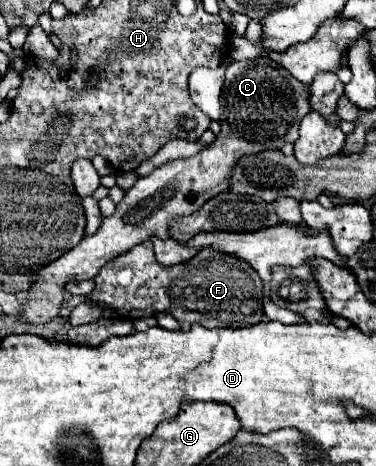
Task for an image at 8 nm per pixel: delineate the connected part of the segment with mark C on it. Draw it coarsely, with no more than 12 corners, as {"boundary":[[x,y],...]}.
{"boundary":[[268,56],[232,62],[220,134],[142,176],[94,236],[44,266],[22,320],[64,284],[230,188],[234,164],[298,140],[310,92]]}

